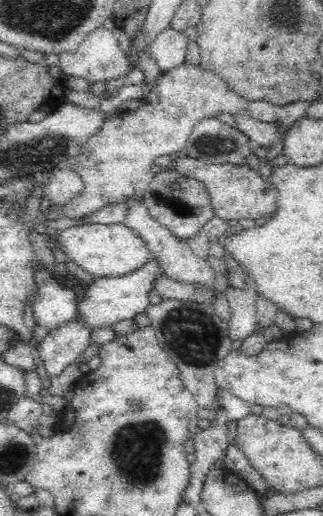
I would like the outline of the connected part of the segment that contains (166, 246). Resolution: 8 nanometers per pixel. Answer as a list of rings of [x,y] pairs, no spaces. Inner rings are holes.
[[[130,198],[127,200],[127,214],[125,214],[124,225],[134,230],[147,245],[151,257],[159,263],[163,275],[175,282],[181,282],[191,285],[199,285],[213,289],[215,287],[215,270],[205,259],[199,258],[193,254],[186,241],[180,241],[174,237],[160,222],[157,222],[148,213],[147,207],[141,198]]]

